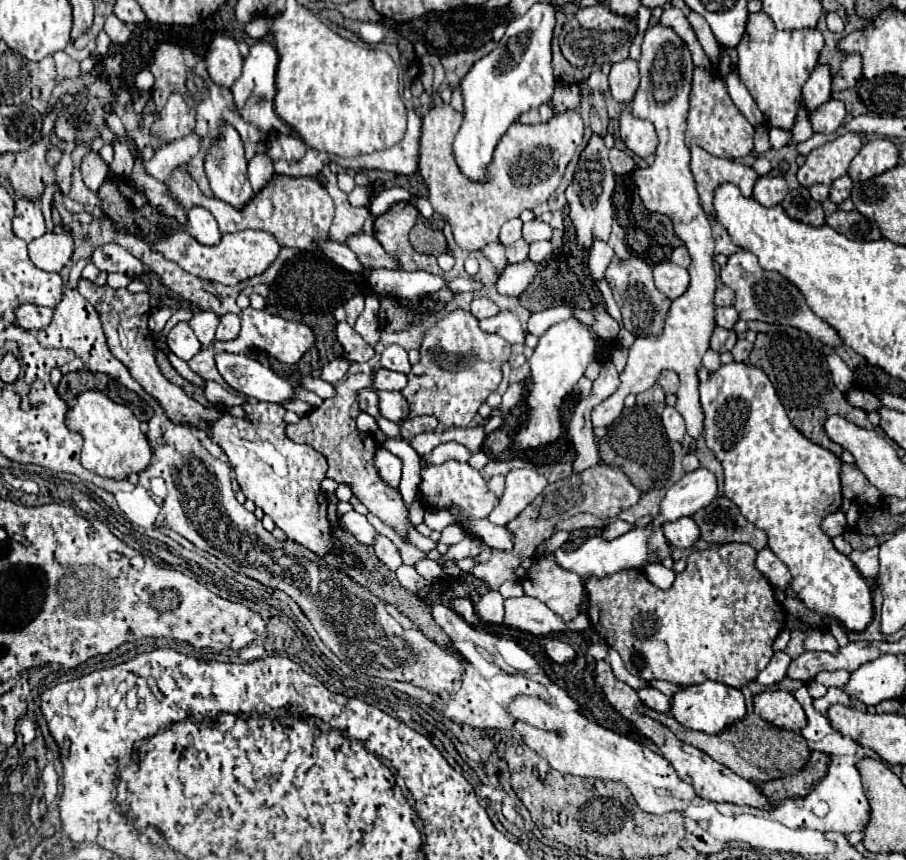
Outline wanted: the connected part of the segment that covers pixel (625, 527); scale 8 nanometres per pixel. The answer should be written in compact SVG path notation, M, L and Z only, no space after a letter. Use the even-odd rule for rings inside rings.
M617 519L617 521L611 521L611 523L603 529L601 537L605 537L607 541L611 541L613 537L619 537L619 535L623 535L623 533L627 533L627 531L631 531L631 529L633 529L633 525L629 525L627 521Z

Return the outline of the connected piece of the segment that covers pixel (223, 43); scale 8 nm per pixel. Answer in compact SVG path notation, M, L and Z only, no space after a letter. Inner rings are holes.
M223 35L215 37L205 55L205 65L211 79L219 87L229 89L239 79L243 67L243 59L239 55L237 43L231 37L223 37Z

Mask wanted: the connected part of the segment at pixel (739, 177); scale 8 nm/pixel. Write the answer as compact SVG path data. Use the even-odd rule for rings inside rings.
M691 147L691 171L697 183L701 205L711 219L715 217L713 195L719 185L733 183L745 197L751 197L753 185L759 179L759 175L751 167L745 167L731 159L719 159L703 151L701 147Z

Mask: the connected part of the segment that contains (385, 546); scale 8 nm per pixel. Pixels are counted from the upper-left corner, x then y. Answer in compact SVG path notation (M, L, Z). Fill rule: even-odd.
M377 535L377 543L375 543L375 553L377 557L389 567L389 569L397 569L403 561L401 561L401 555L399 555L399 549L391 543L391 539L383 537L383 535Z

